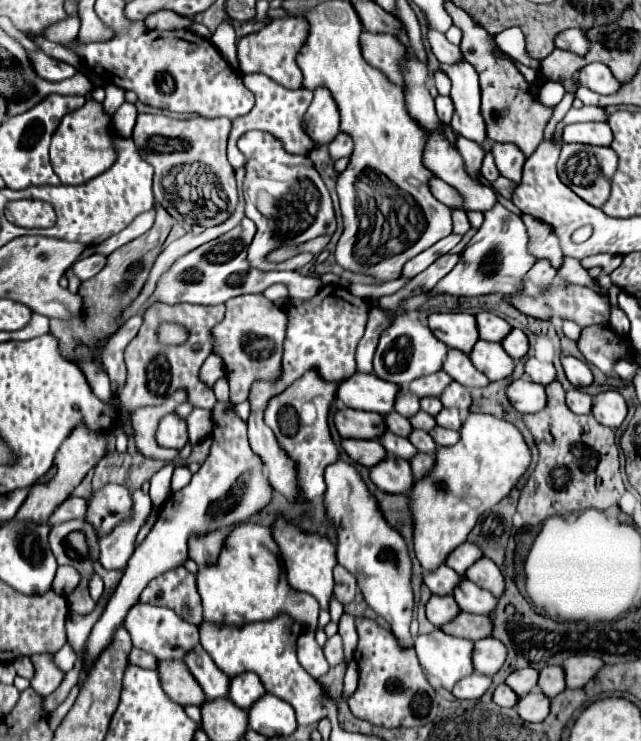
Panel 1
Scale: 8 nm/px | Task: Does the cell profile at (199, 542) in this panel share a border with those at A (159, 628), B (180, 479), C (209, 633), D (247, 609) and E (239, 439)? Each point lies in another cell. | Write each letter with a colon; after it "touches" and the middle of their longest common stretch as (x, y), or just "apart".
A: apart
B: apart
C: apart
D: touches (218, 553)
E: touches (201, 534)

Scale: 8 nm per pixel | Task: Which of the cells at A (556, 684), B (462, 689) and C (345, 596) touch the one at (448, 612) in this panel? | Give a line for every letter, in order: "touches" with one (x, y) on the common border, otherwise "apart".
A: apart
B: apart
C: apart

